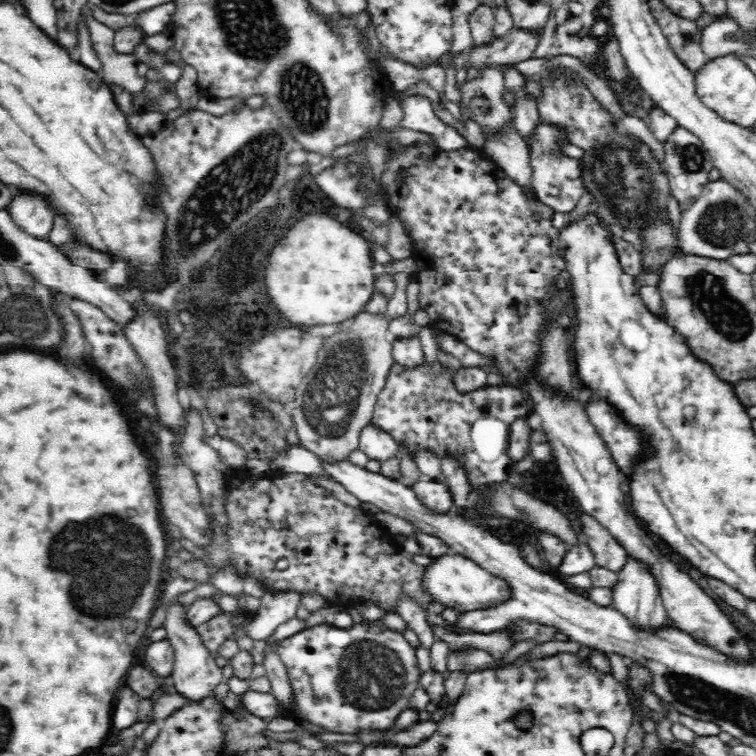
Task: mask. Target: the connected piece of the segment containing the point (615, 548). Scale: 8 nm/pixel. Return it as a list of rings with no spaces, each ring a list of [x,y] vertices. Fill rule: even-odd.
[[[583,512],[581,521],[582,537],[590,545],[596,565],[618,575],[630,559],[626,549],[595,518]]]

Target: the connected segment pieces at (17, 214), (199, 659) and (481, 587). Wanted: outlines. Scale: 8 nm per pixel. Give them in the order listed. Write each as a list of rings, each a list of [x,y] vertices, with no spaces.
[[[20,193],[6,208],[17,226],[30,236],[46,238],[50,235],[56,218],[41,196]]]
[[[180,602],[172,603],[167,610],[166,621],[163,628],[166,629],[167,640],[173,646],[173,671],[175,688],[178,694],[188,698],[191,703],[200,702],[202,698],[214,693],[214,688],[222,684],[226,679],[222,675],[222,669],[216,665],[215,654],[210,652],[199,637],[196,628],[188,621],[189,608]]]
[[[446,553],[440,557],[434,557],[436,562],[433,566],[425,567],[422,584],[426,595],[432,600],[464,612],[479,612],[479,610],[500,606],[510,598],[510,587],[498,576],[494,576],[474,563],[469,557],[460,553]]]

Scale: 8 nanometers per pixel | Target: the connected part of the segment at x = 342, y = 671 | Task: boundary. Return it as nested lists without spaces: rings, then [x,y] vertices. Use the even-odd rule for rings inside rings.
[[[316,626],[296,636],[278,642],[277,654],[287,668],[287,680],[298,700],[298,719],[322,726],[330,732],[352,734],[361,728],[386,731],[407,709],[414,690],[419,688],[422,672],[418,669],[416,651],[408,646],[403,634],[394,634],[380,626],[336,630],[330,626]]]

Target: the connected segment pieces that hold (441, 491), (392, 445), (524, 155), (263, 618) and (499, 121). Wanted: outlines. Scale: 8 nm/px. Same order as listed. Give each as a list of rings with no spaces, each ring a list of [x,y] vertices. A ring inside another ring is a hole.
[[[420,478],[411,486],[411,489],[429,509],[434,509],[438,513],[453,511],[454,493],[450,491],[446,482]]]
[[[372,422],[366,424],[359,436],[359,449],[365,452],[368,457],[380,461],[400,456],[398,445],[396,439],[391,438],[390,434]]]
[[[516,131],[505,137],[486,139],[482,150],[488,154],[510,178],[527,187],[531,182],[530,157],[524,138]]]
[[[271,592],[263,599],[263,607],[255,612],[254,621],[249,624],[248,638],[268,643],[275,639],[278,626],[297,618],[302,596],[292,592]]]
[[[497,64],[480,65],[474,79],[460,85],[460,102],[457,102],[464,118],[478,125],[498,130],[511,120],[511,106],[505,100],[505,81]]]

